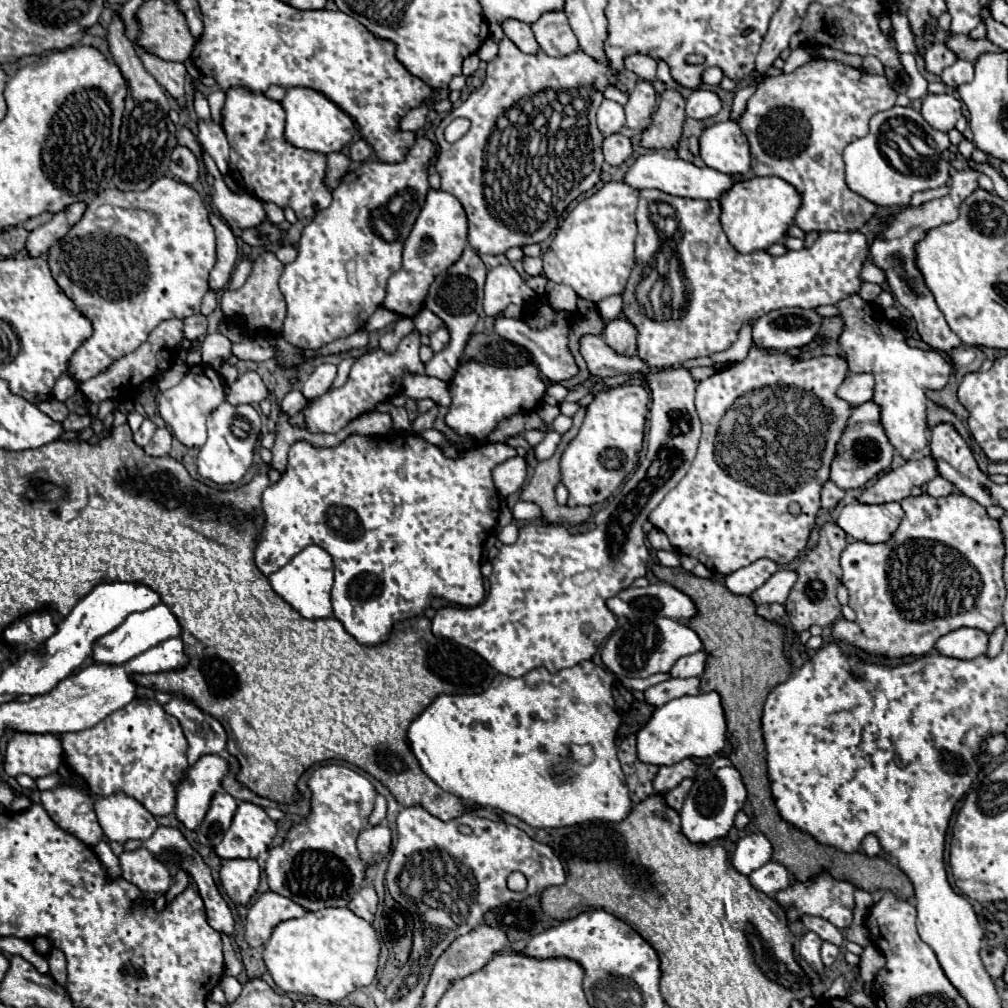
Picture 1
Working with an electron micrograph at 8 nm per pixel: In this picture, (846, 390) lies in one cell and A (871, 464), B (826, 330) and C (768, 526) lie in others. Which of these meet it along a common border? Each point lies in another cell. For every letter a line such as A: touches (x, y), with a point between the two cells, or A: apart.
A: touches (861, 404)
B: apart
C: touches (837, 391)

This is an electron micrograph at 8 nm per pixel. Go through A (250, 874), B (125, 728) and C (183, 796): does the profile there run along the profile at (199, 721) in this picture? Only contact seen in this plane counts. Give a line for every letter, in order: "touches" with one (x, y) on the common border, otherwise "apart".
A: apart
B: touches (181, 730)
C: touches (202, 756)

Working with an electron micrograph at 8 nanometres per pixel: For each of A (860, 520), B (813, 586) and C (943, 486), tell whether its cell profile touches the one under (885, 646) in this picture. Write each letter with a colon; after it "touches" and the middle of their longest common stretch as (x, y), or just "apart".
A: touches (893, 531)
B: touches (841, 565)
C: touches (936, 497)

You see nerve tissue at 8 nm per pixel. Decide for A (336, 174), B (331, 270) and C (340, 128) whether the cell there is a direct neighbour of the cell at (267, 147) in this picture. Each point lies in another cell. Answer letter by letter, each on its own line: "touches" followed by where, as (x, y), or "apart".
A: touches (325, 175)
B: touches (326, 206)
C: touches (289, 142)

